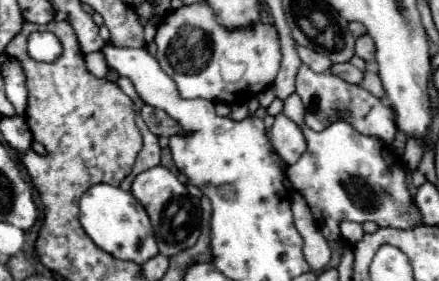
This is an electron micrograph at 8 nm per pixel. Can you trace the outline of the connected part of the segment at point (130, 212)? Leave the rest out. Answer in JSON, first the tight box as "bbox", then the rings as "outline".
{"bbox":[79,183,159,265],"outline":[[[99,183],[85,191],[79,209],[81,209],[79,219],[85,233],[91,237],[91,241],[97,247],[111,253],[113,257],[141,265],[143,261],[149,261],[159,253],[149,215],[131,193],[107,183]]]}

